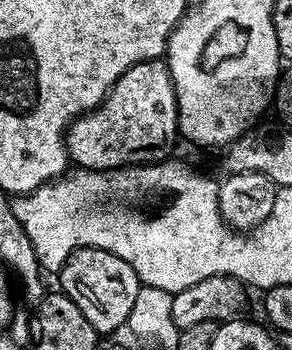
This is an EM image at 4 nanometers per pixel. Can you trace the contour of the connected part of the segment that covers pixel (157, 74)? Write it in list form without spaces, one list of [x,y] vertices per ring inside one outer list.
[[[164,57],[136,62],[110,88],[109,95],[85,114],[79,115],[65,131],[65,150],[70,163],[83,170],[119,170],[122,166],[144,166],[163,162],[170,157],[173,145],[179,142],[177,129],[177,97],[171,80],[168,61]]]

